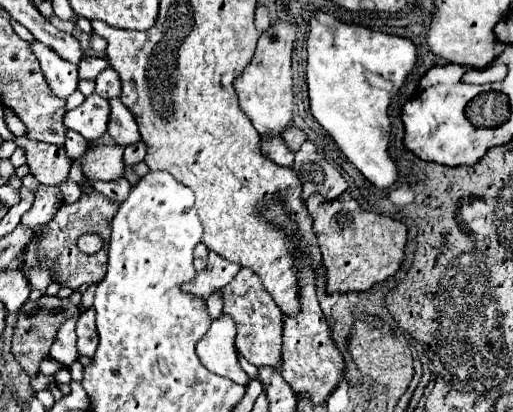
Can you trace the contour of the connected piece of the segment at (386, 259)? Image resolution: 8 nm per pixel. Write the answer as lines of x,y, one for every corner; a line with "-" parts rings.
320,193
312,195
306,201
308,213
314,219
314,231
320,241
324,255
324,265
328,269
326,293
350,293
350,291
368,291
376,283
394,277
404,265
408,227
402,221
378,215
378,213
358,213
350,205
348,193
340,199
326,201

